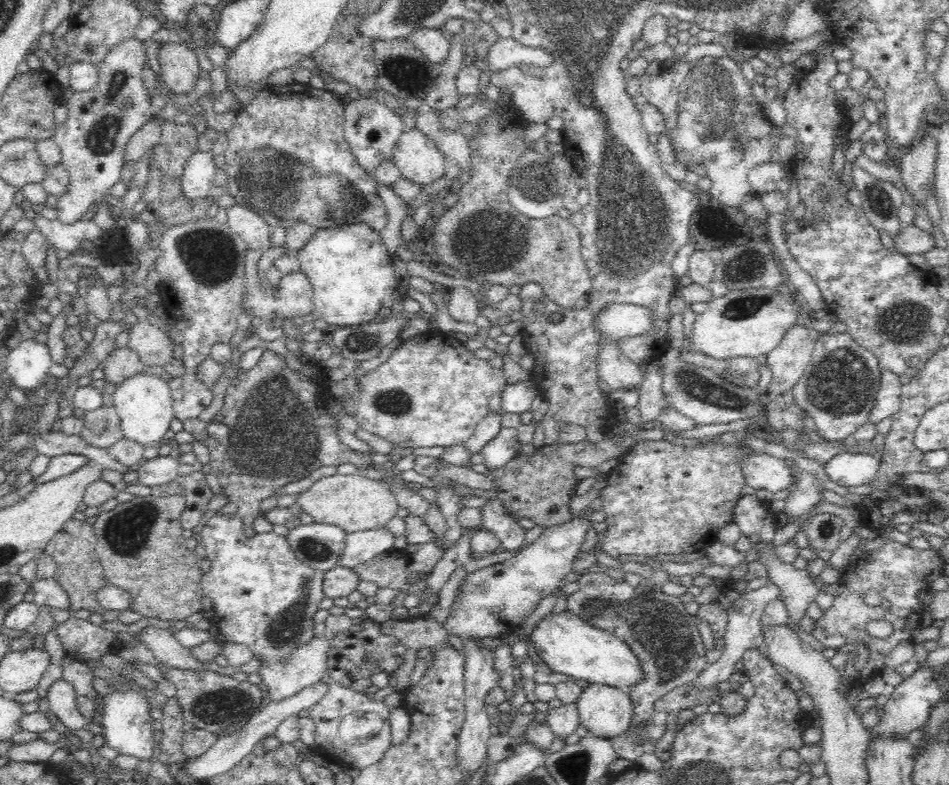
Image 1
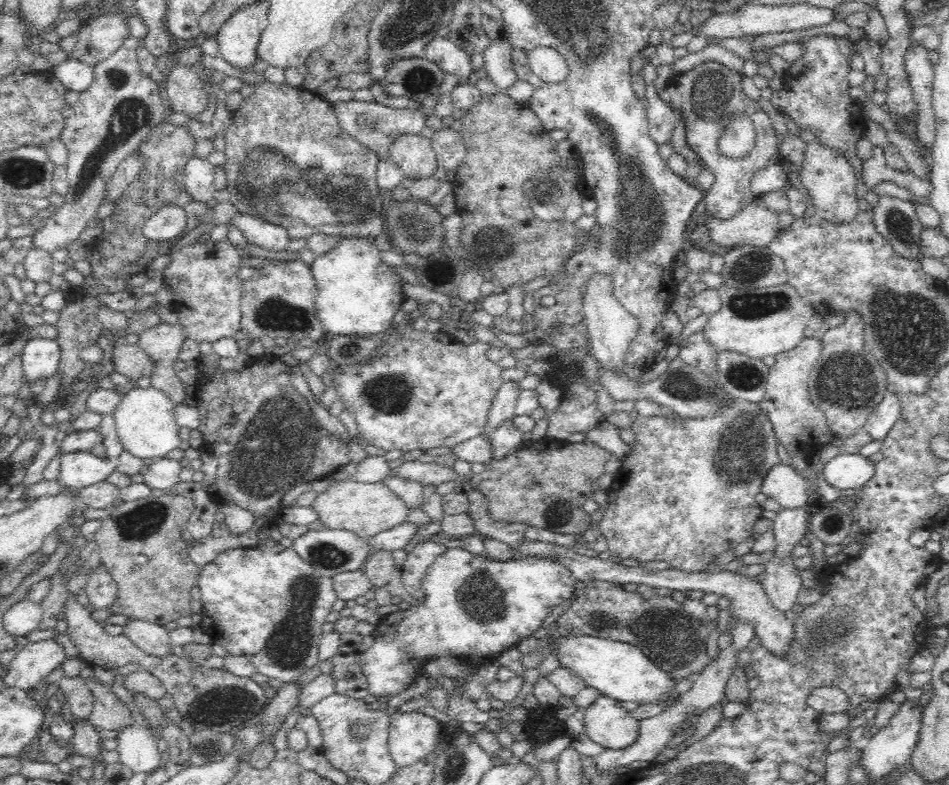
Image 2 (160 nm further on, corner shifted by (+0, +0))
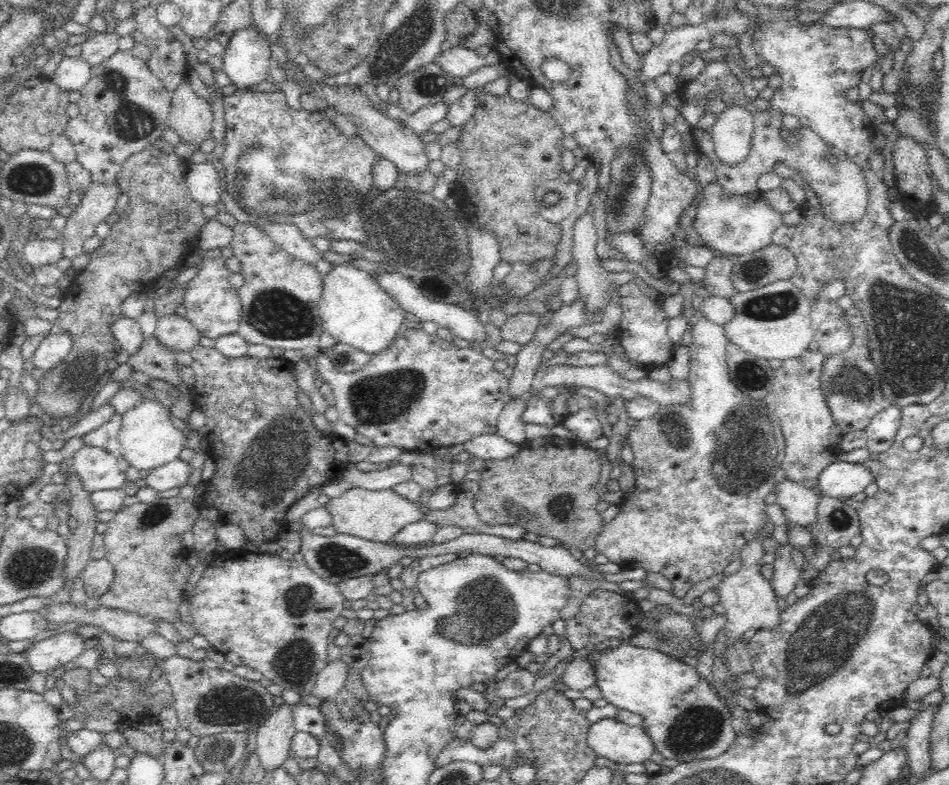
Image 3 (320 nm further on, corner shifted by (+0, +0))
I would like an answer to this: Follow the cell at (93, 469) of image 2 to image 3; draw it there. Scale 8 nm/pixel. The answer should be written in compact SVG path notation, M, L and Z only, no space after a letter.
M84 446L73 458L72 468L80 476L86 490L92 492L101 490L114 490L123 488L127 483L125 474L120 471L118 465L119 453L106 451L101 447Z

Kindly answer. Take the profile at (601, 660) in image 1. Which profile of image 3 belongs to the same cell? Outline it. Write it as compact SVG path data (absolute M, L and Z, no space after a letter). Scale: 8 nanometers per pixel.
M631 643L593 652L589 654L596 671L596 686L602 691L603 697L614 704L617 710L628 710L642 717L642 728L653 740L655 750L664 759L676 760L680 764L690 761L708 760L724 755L734 744L738 732L733 724L733 717L728 704L724 702L718 691L710 684L708 678L698 675L696 665L686 664L678 658L668 656L654 649L636 647Z

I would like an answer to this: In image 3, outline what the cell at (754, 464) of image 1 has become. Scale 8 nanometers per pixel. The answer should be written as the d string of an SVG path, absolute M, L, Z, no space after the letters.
M788 479L775 483L776 502L782 507L787 522L811 530L815 522L818 522L817 492Z

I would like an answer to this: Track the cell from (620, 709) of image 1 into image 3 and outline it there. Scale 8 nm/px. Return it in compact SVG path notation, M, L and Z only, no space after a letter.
M616 719L591 723L587 744L596 756L602 756L616 765L643 764L654 754L655 746L642 725L633 727Z

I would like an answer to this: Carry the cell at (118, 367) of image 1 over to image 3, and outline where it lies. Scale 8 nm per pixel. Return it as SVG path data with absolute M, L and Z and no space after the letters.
M152 336L143 338L142 348L136 356L132 356L127 363L134 371L141 371L150 379L164 380L181 388L183 380L180 380L180 372L175 368L177 364L177 352L168 347L160 339Z

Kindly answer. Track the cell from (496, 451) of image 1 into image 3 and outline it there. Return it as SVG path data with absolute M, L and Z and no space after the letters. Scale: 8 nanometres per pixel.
M528 396L508 400L497 420L497 434L518 445L525 441L526 423L523 414L527 407Z

